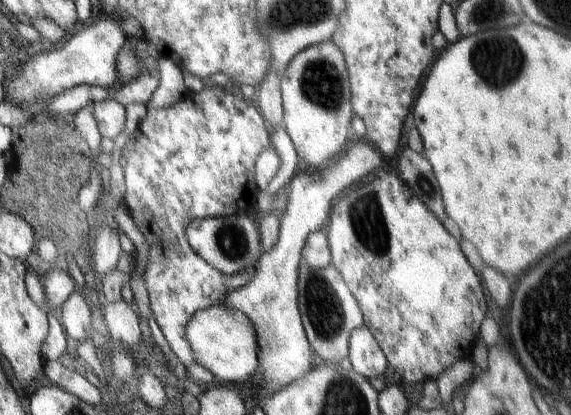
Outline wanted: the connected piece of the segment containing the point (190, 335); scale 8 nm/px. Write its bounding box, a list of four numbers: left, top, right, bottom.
[186,304,260,386]

